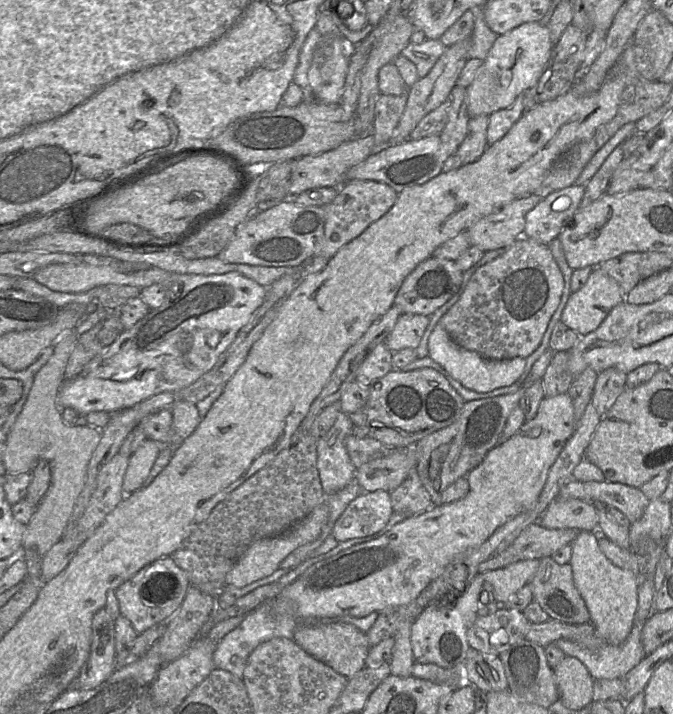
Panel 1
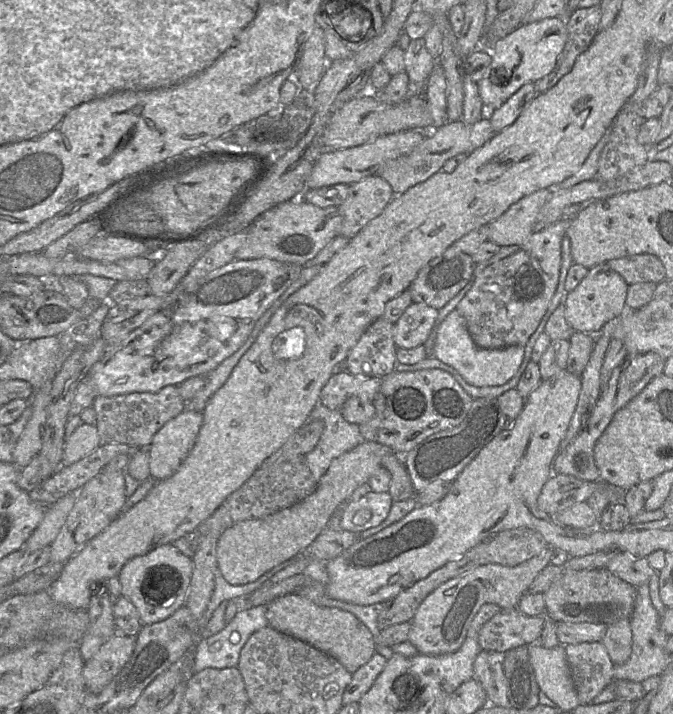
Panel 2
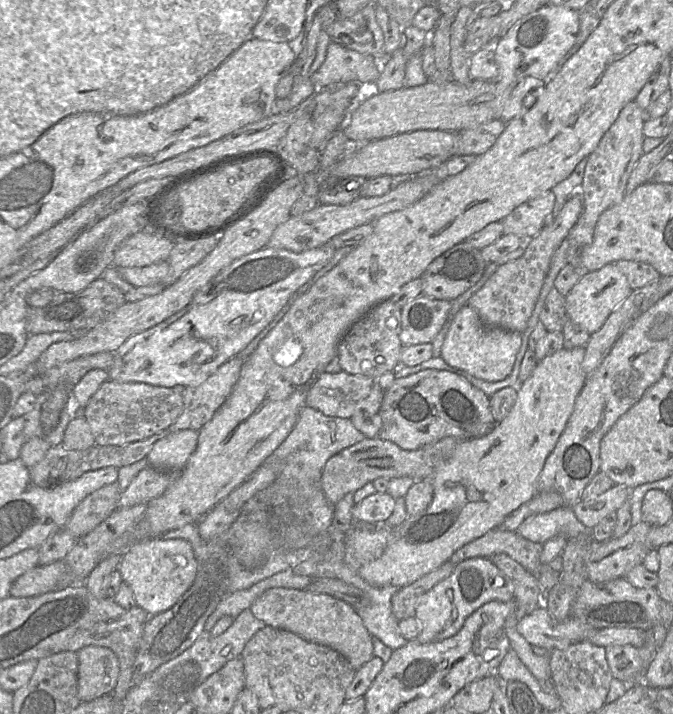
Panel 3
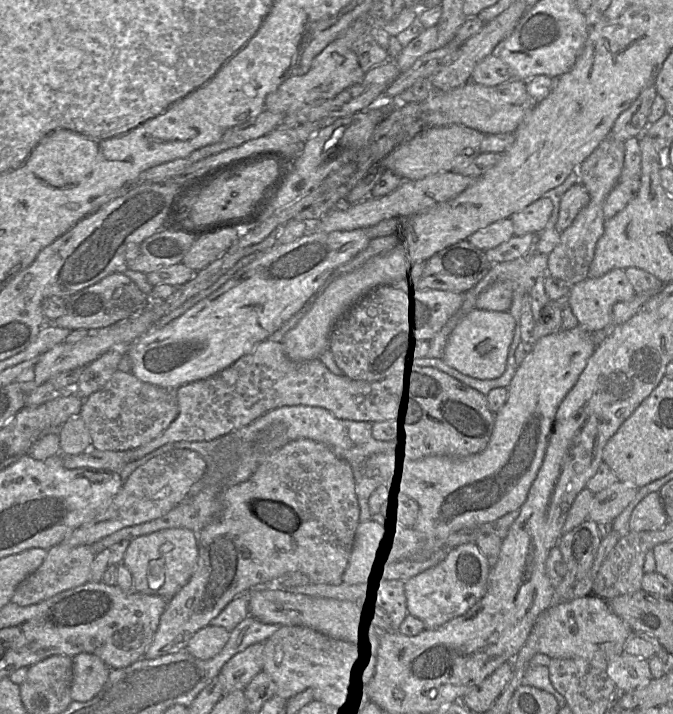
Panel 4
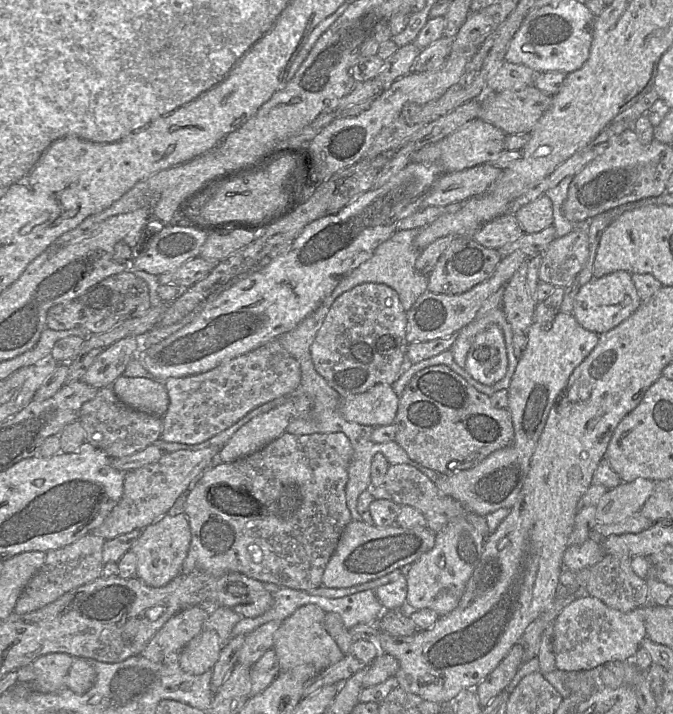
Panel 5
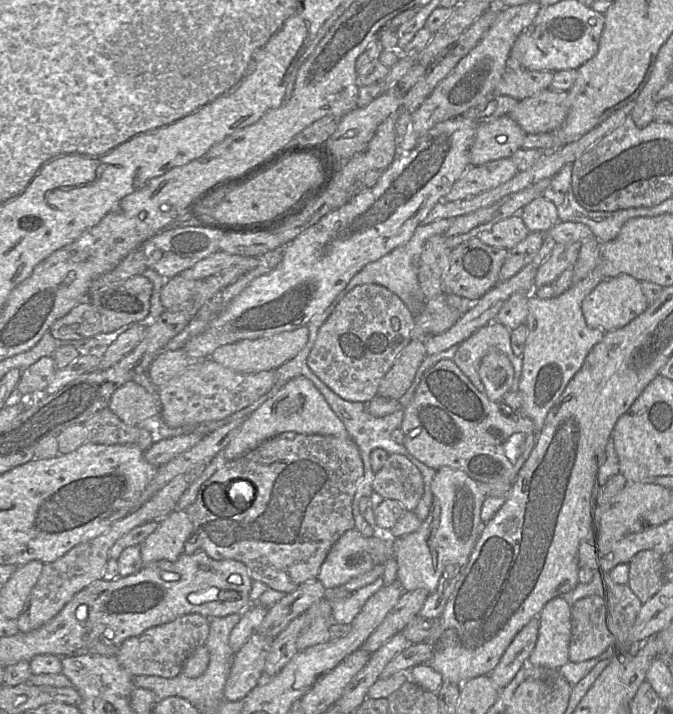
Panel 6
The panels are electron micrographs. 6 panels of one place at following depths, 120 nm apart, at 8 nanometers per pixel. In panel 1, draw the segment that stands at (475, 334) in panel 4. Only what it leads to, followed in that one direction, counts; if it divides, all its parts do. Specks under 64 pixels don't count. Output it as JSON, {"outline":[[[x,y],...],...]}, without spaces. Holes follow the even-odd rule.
{"outline":[[[436,325],[432,331],[428,351],[428,357],[441,365],[464,387],[475,392],[490,392],[513,384],[522,374],[526,362],[526,359],[521,357],[504,360],[487,359],[474,351],[466,350],[457,345],[441,325]]]}

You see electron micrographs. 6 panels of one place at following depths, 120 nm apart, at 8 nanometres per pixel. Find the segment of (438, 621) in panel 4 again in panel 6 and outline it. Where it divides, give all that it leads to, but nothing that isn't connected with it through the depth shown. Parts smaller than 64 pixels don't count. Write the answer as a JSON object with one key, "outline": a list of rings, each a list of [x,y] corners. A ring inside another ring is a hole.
{"outline":[[[441,468],[431,483],[433,503],[428,517],[418,530],[393,540],[393,556],[397,563],[397,581],[403,591],[425,589],[431,594],[449,564],[464,566],[474,550],[485,522],[481,518],[484,500],[490,487],[477,482],[464,471]]]}

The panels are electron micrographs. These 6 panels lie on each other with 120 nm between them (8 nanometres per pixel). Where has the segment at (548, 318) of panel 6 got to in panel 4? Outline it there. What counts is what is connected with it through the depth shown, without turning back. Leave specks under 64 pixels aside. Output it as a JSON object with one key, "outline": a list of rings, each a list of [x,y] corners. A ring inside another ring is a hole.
{"outline":[[[581,325],[569,330],[560,329],[536,341],[507,387],[509,399],[497,412],[493,435],[482,452],[463,458],[433,456],[415,459],[392,450],[368,457],[364,462],[364,475],[374,479],[378,475],[387,475],[391,483],[418,494],[422,502],[422,515],[418,523],[412,524],[416,524],[432,540],[446,540],[462,529],[478,528],[520,510],[543,463],[558,407],[576,384],[596,346],[594,334]]]}

